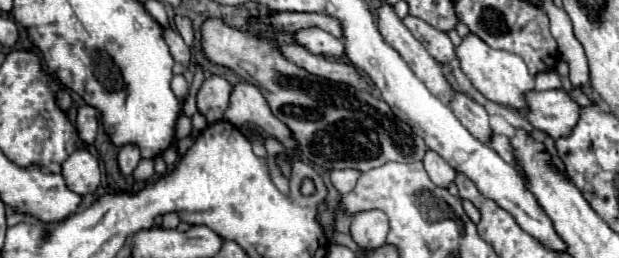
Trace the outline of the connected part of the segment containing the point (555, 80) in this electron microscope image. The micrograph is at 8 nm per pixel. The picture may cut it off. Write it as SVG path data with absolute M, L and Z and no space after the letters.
M548 70L548 72L542 72L536 76L536 90L544 92L544 90L552 90L552 88L562 88L560 78L554 70Z

